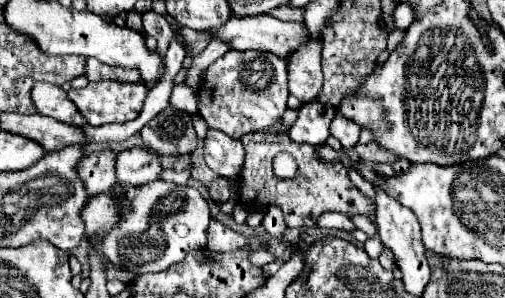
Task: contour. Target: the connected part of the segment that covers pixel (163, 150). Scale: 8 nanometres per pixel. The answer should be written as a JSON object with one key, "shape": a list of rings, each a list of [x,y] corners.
{"shape":[[[166,108],[142,128],[142,142],[158,156],[182,156],[196,150],[198,138],[192,114]]]}

